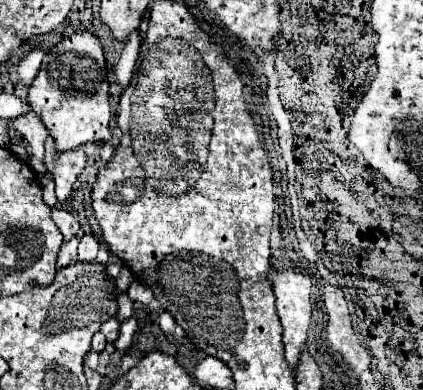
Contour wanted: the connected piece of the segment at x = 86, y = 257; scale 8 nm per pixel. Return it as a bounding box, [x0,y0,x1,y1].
[77,233,99,263]

